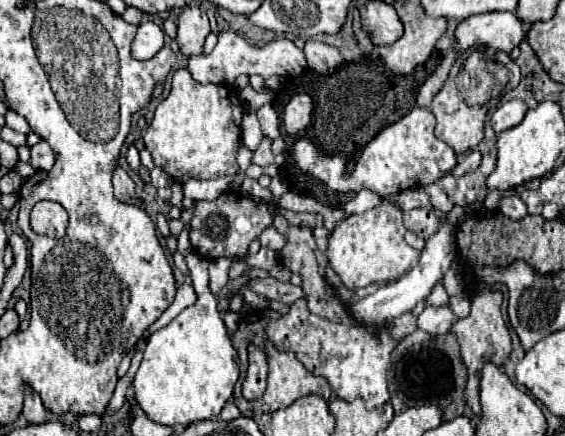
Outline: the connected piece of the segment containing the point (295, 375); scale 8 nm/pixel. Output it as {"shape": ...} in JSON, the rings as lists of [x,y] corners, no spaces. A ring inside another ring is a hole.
{"shape":[[[269,351],[267,365],[269,365],[267,389],[265,389],[265,395],[263,395],[261,399],[257,399],[257,401],[247,401],[247,399],[243,399],[243,395],[241,395],[241,381],[237,381],[237,385],[235,385],[233,397],[235,397],[235,405],[239,407],[239,411],[241,411],[243,417],[253,417],[253,415],[259,415],[259,413],[285,409],[285,407],[289,407],[291,403],[295,403],[299,397],[305,397],[305,395],[319,395],[319,397],[323,397],[325,401],[329,401],[331,389],[329,389],[327,379],[309,373],[309,371],[303,367],[303,363],[301,363],[293,353]]]}

